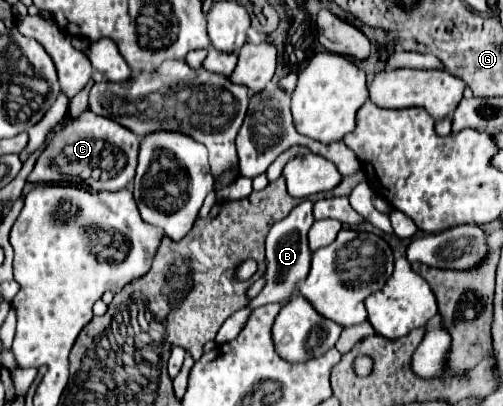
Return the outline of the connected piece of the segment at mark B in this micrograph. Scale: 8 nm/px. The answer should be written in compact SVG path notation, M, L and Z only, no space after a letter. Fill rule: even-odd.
M303 199L283 221L275 223L267 235L267 271L265 289L251 301L249 307L257 309L267 303L283 301L287 299L293 289L307 277L309 265L311 265L311 251L307 245L307 231L313 223L313 203L309 199Z

